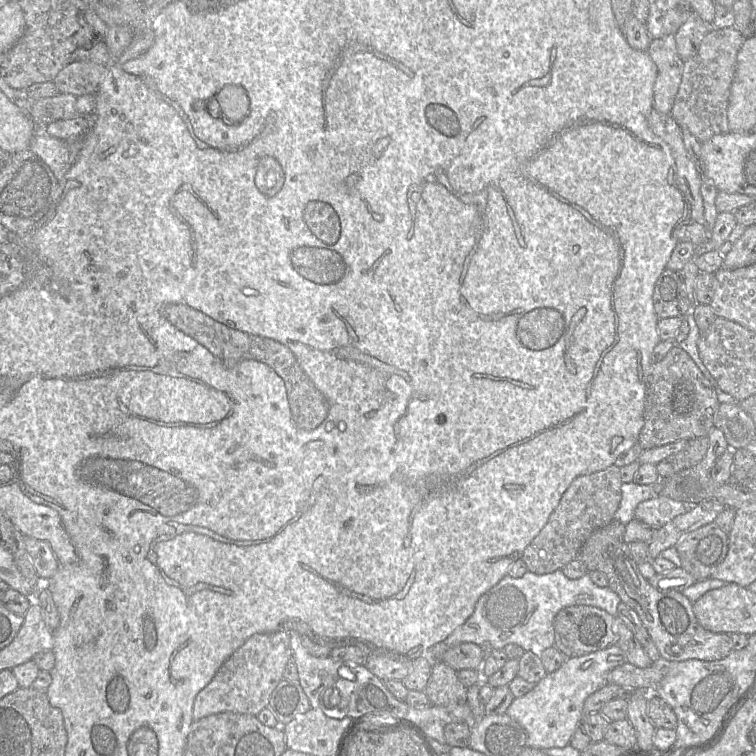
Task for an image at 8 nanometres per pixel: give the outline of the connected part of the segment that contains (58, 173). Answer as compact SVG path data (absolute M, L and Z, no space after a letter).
M38 131L31 138L28 149L37 155L60 181L75 162L71 162L70 148L67 143L49 136L44 131Z

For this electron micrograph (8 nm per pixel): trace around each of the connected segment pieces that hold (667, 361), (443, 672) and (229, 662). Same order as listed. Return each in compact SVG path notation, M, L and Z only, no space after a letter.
M675 344L661 361L651 363L648 369L644 425L639 433L638 443L645 450L681 439L692 440L707 436L715 427L720 404L714 388L692 358Z
M433 661L431 675L423 691L431 705L446 707L467 703L467 688L459 681L456 670L441 661Z
M285 631L255 634L249 637L218 669L212 680L196 695L193 705L193 720L219 712L234 712L257 715L269 704L270 696L279 682L284 679L283 672L292 660L289 634Z

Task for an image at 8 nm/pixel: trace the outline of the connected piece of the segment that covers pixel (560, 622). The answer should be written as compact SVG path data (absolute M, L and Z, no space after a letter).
M589 605L565 607L554 619L554 646L567 658L572 658L617 645L619 637L613 631L613 620L614 616L599 607Z

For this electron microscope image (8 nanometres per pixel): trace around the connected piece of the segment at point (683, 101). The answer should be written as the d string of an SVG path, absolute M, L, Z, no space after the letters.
M735 27L710 29L696 54L684 62L681 84L670 115L681 129L690 131L700 143L730 131L727 119L730 88L737 54L745 40Z

